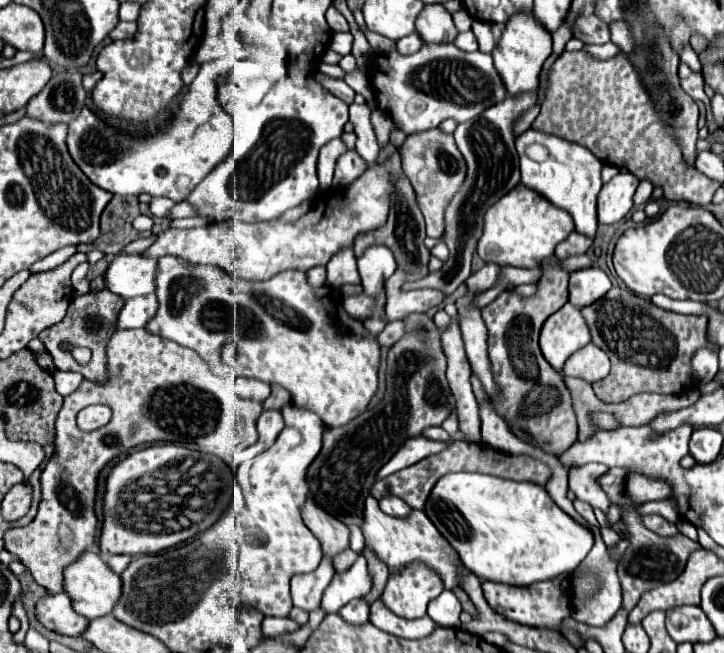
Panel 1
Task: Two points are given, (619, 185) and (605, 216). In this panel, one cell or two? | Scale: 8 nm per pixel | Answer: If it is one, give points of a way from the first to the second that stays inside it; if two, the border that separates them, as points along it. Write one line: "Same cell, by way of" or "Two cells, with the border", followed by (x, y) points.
Same cell, by way of (614, 201)

